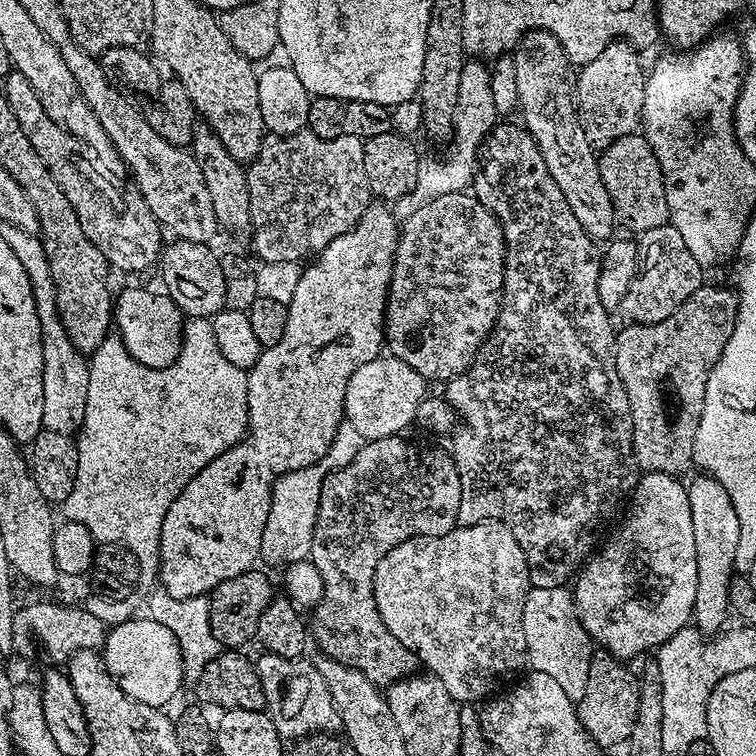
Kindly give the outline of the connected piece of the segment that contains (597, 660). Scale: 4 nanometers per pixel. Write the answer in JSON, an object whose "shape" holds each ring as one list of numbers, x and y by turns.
{"shape":[[597,651,590,662,590,674,586,678,584,697,575,705,577,718,592,740,601,750,615,744,623,745,634,727,638,715,640,685,634,679,627,663,617,660,611,652]]}

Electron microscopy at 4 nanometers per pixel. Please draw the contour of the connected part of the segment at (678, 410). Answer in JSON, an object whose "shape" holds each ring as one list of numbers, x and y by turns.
{"shape":[[702,286,686,298,686,302,670,318,653,324,629,323,616,337,616,365,624,383,632,415,632,453,644,472,661,472,680,478,694,464,694,442,702,418,706,398,706,382,710,370,718,362,730,334,734,330,739,299,731,287]]}

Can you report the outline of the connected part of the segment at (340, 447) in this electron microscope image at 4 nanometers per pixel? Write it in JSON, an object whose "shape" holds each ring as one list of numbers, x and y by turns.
{"shape":[[341,422,336,431,330,450,316,464,309,468,299,468,297,472,286,472,277,476,272,486,272,509,266,518,266,530,262,530,260,560,268,564,287,566,311,557,314,542,314,522,318,518,318,502,322,482,328,473,346,466,358,454,365,443,352,426]]}

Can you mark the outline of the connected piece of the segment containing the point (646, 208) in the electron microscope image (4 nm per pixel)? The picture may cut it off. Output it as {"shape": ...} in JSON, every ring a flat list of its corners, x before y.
{"shape":[[643,135,623,136,607,145,599,157,602,182,616,207,617,217,624,220,636,231,643,234,646,230,654,230,654,226,669,223,668,203,664,200,665,181,658,171,655,152,648,145]]}

